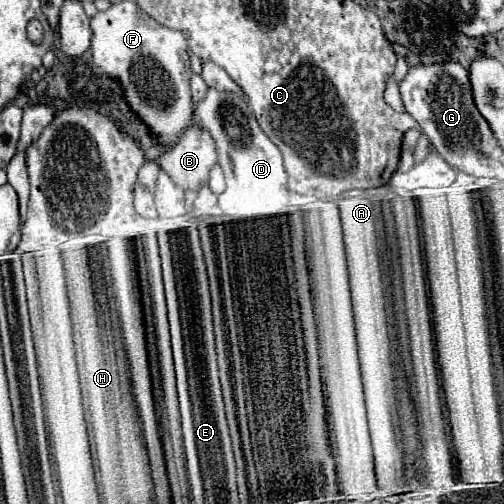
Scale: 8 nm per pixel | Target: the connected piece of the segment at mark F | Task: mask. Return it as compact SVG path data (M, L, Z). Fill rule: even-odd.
M118 1L92 17L92 58L94 73L110 75L124 85L132 111L154 131L160 143L174 145L184 127L192 121L190 63L186 39L180 31L158 25L146 17L134 1Z

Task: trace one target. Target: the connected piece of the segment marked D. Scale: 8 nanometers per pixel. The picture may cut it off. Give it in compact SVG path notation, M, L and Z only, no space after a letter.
M208 89L206 97L196 103L194 107L194 121L206 129L216 143L218 149L218 165L224 171L226 177L226 191L218 197L218 205L224 215L232 215L238 219L244 219L244 215L282 215L288 209L288 185L286 185L286 171L282 163L280 149L264 135L260 129L254 113L246 105L242 93L222 93L218 89Z

